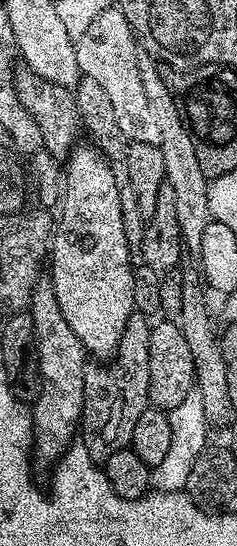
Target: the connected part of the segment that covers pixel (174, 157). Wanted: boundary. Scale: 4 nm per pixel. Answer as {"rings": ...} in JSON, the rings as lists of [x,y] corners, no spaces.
{"rings":[[[147,55],[140,56],[139,70],[141,83],[145,86],[145,95],[149,98],[149,107],[157,118],[157,128],[161,130],[161,143],[159,150],[165,158],[166,185],[173,187],[173,196],[177,199],[177,219],[179,230],[183,235],[183,243],[188,254],[198,255],[201,251],[201,238],[205,232],[208,221],[212,220],[207,198],[209,180],[201,173],[200,164],[197,163],[196,152],[193,149],[193,139],[190,131],[183,125],[182,117],[170,93],[170,84],[163,82],[155,61]]]}

